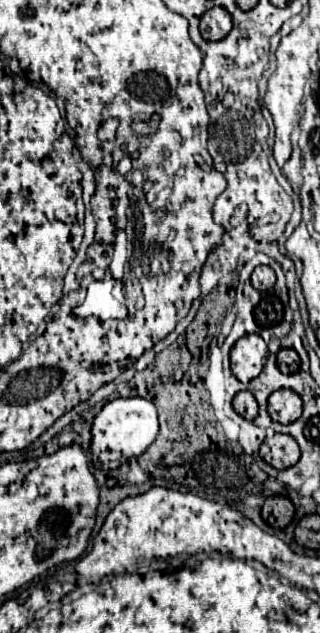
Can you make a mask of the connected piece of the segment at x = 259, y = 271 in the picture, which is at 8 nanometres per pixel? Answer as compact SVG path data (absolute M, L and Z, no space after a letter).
M260 265L260 267L254 269L254 273L252 273L252 285L254 285L254 289L258 289L258 291L270 291L274 287L274 283L276 283L276 273L274 273L272 267Z

